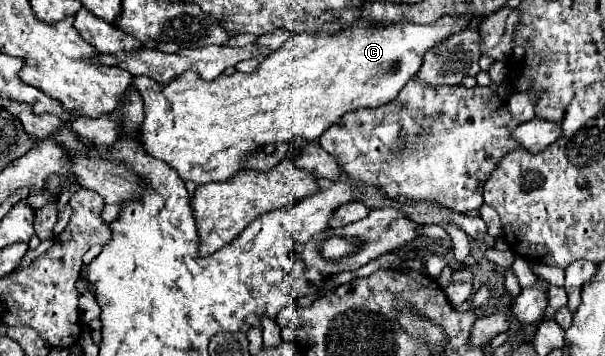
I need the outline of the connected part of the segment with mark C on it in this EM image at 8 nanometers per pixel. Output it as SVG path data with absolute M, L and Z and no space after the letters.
M446 16L430 26L402 24L402 32L394 32L394 26L372 28L366 20L358 20L358 24L348 26L338 34L292 34L292 38L272 56L266 56L252 74L222 74L212 82L204 82L198 74L186 72L168 84L158 84L156 80L138 76L134 78L134 88L144 100L144 122L140 124L136 138L146 154L166 162L184 182L192 180L200 186L226 180L242 170L246 156L260 146L258 140L264 140L264 144L284 144L294 138L318 142L322 132L336 124L346 112L378 108L392 102L400 88L418 72L422 56L432 50L436 42L464 30L466 22L468 20L462 16Z

